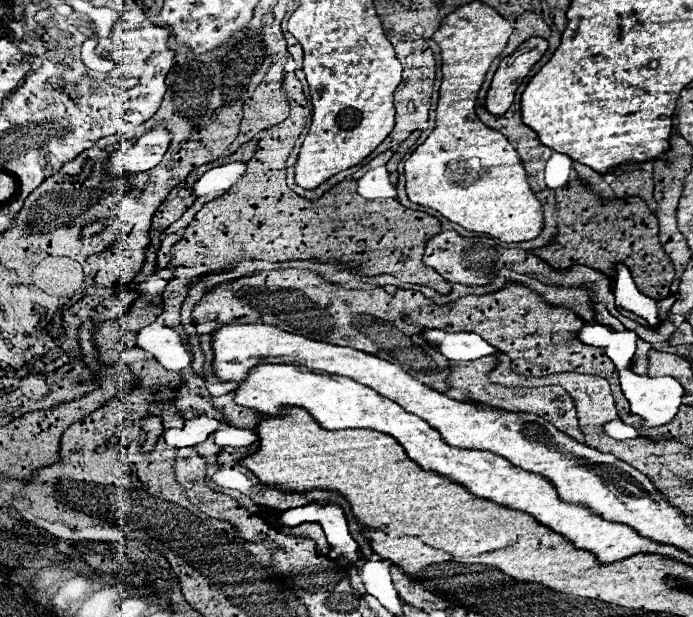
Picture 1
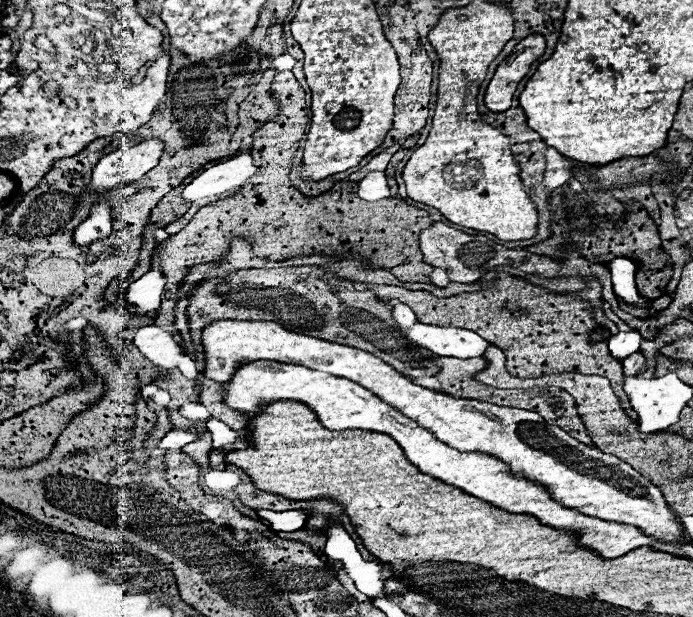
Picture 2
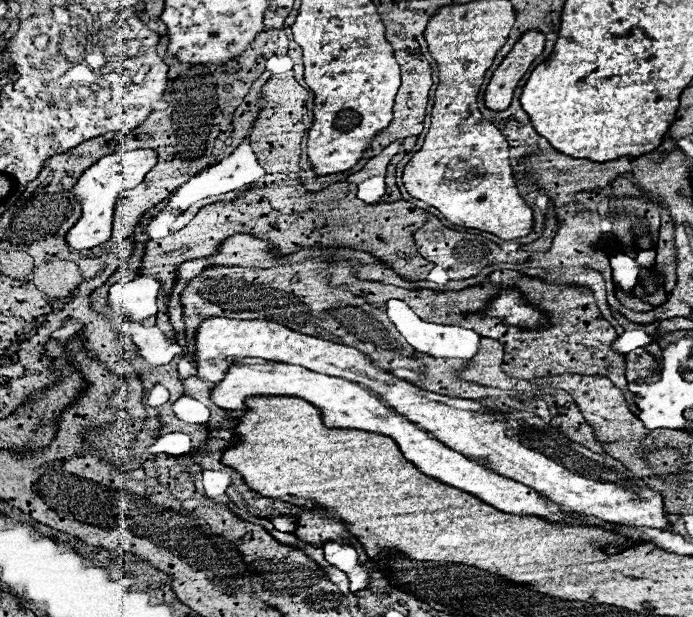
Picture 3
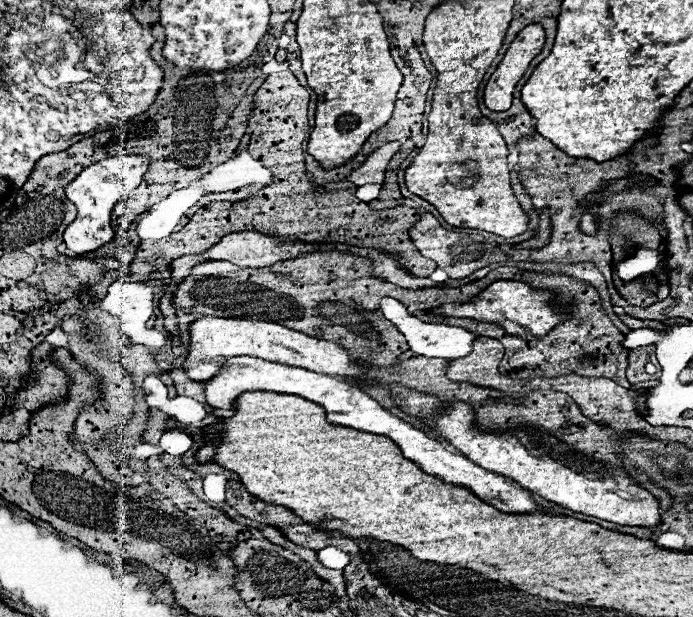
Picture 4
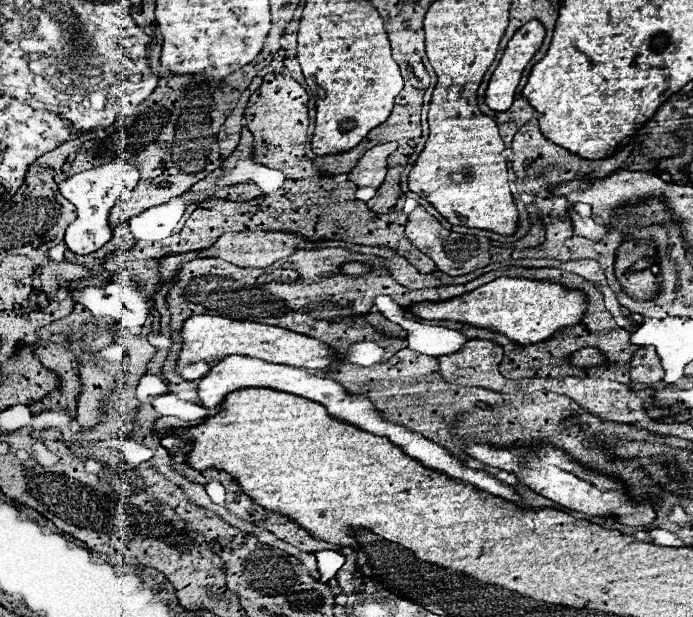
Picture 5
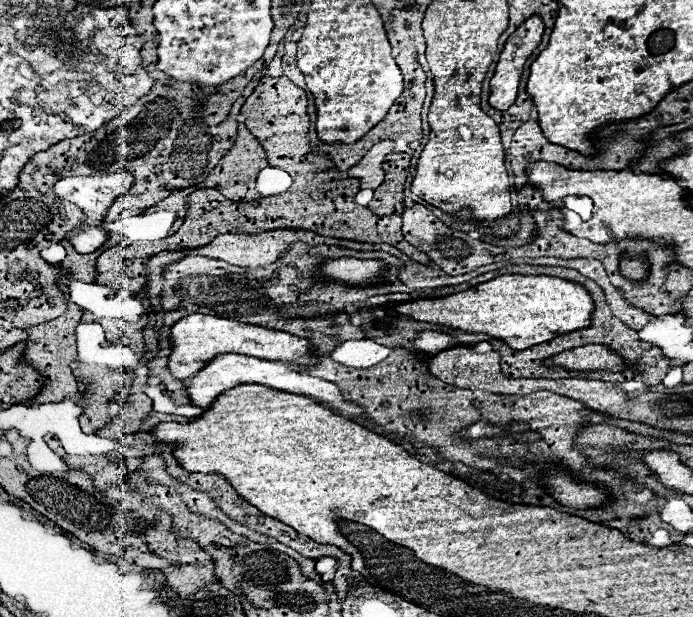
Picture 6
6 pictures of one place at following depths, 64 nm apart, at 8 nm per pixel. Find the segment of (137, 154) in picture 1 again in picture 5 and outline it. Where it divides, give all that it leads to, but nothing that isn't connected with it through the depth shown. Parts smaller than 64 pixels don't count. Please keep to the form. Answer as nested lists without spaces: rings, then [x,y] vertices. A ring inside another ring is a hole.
[[[112,160],[64,180],[60,184],[60,192],[66,200],[70,200],[78,208],[78,218],[70,226],[70,232],[66,232],[64,236],[68,250],[72,250],[74,254],[92,254],[106,242],[110,242],[112,238],[112,228],[108,226],[110,210],[120,198],[126,198],[138,186],[138,180],[140,168],[130,160]]]

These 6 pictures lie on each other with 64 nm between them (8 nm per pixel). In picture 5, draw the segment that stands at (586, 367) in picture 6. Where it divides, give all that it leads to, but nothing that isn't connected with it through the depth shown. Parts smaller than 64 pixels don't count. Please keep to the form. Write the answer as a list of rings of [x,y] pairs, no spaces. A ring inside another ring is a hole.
[[[582,348],[570,356],[570,362],[574,362],[574,366],[596,366],[604,362],[604,358],[596,348]]]

